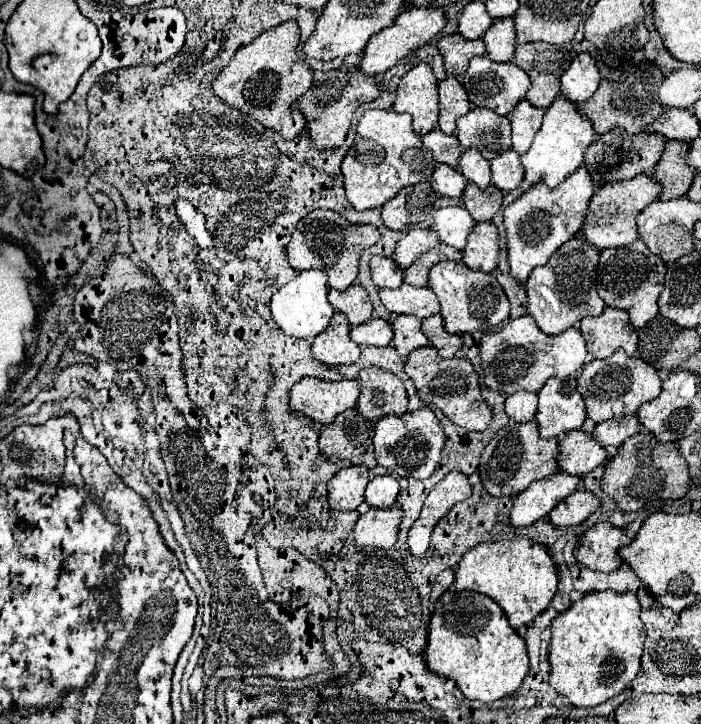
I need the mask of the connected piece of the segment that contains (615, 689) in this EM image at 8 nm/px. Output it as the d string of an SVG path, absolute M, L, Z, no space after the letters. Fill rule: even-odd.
M593 591L551 621L551 687L575 707L595 707L625 689L639 673L645 641L641 605L635 593Z

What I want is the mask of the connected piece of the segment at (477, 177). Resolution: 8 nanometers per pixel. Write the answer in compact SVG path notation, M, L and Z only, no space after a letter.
M467 149L467 151L461 155L457 169L459 169L471 183L475 183L477 187L485 189L485 187L491 183L491 171L489 171L489 167L491 167L489 161L483 159L483 157L479 155L479 151Z

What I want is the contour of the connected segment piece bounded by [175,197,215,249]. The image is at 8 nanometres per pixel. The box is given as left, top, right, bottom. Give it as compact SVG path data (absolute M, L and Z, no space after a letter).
M175 199L175 209L177 209L177 217L179 221L185 225L187 233L195 239L195 243L201 249L213 249L213 235L207 229L207 221L205 217L187 201L187 199Z

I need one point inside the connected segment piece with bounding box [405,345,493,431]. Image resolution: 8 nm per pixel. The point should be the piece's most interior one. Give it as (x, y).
(452, 385)

